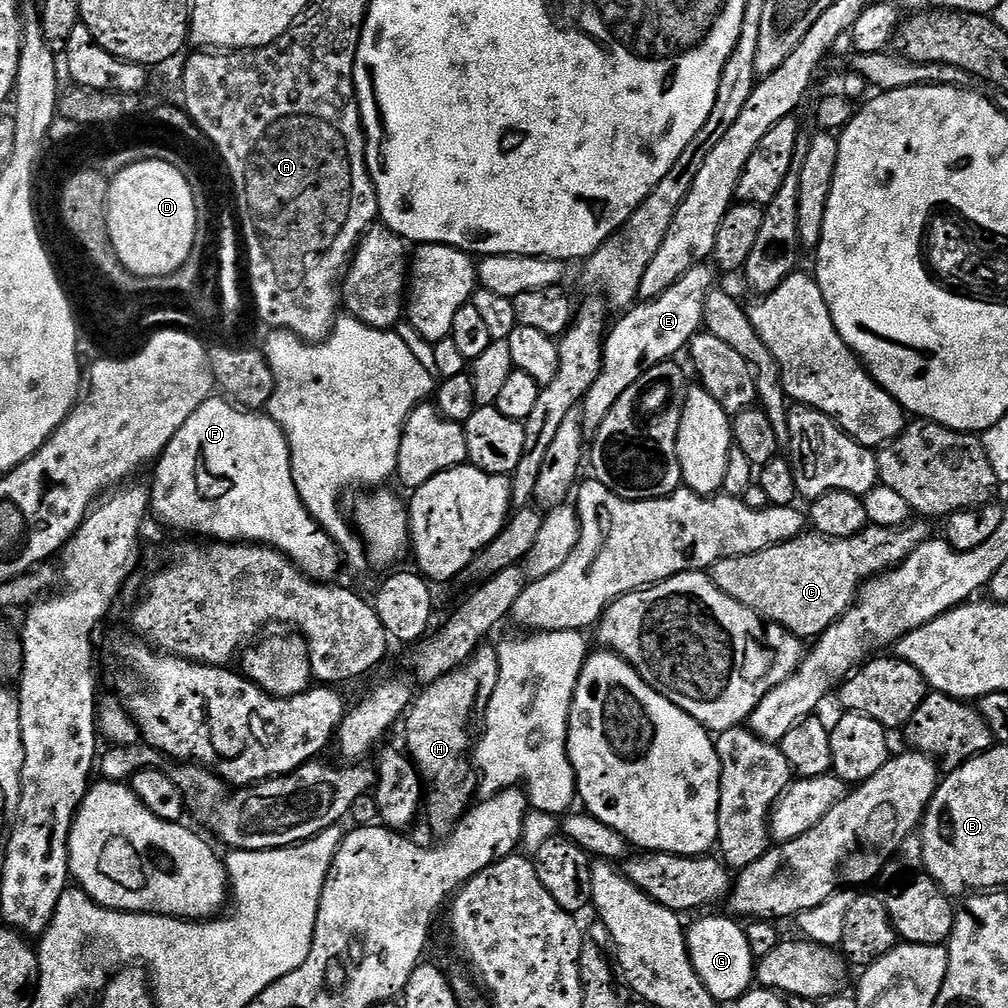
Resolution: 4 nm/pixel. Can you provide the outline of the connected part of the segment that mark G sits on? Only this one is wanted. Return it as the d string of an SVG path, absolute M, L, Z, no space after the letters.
M704 916L701 920L694 921L692 928L690 924L687 937L694 970L717 1001L735 1002L750 991L750 981L755 977L756 964L748 964L750 953L741 925L731 924L724 916Z

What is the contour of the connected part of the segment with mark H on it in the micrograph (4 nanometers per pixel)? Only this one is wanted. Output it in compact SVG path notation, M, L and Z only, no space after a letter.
M482 643L475 655L467 662L461 663L456 671L438 678L433 684L421 687L415 693L412 706L402 724L404 736L408 739L407 755L415 764L417 773L423 779L424 776L428 779L428 824L433 832L440 836L438 838L447 837L452 832L473 803L472 795L477 795L478 792L475 779L460 779L473 775L474 772L474 764L469 756L470 740L468 744L467 732L472 711L479 700L480 703L487 701L496 686L498 648L495 643L490 643Z

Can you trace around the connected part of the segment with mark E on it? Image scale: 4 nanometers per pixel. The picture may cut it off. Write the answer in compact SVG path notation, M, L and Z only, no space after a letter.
M702 263L686 270L686 274L682 274L682 278L678 278L678 282L674 282L666 294L637 303L621 315L624 317L617 324L615 321L607 329L602 370L598 378L594 378L594 386L590 386L582 401L585 437L596 435L602 422L606 422L606 414L614 410L614 402L618 402L618 398L626 394L626 390L630 390L630 386L638 382L646 370L671 361L683 348L685 351L691 345L693 336L701 331L708 297L713 291L712 283L717 276L708 267L707 263Z

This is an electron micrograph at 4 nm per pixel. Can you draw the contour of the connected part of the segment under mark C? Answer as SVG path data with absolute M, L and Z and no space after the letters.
M909 522L902 528L863 528L850 538L830 538L820 536L814 530L805 531L803 536L795 536L785 544L775 544L766 550L758 550L745 556L727 556L716 561L710 569L712 581L730 598L742 602L750 610L754 610L765 621L780 624L787 632L801 638L815 638L822 635L838 617L844 615L852 604L864 583L873 576L895 568L903 562L919 544L930 539L930 532L924 524Z

